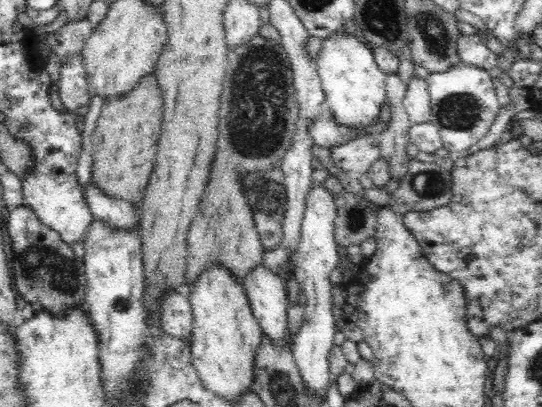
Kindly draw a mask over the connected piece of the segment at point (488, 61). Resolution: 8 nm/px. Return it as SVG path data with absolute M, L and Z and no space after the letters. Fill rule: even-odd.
M460 34L457 49L462 63L490 72L497 65L497 56L487 48L478 34Z

